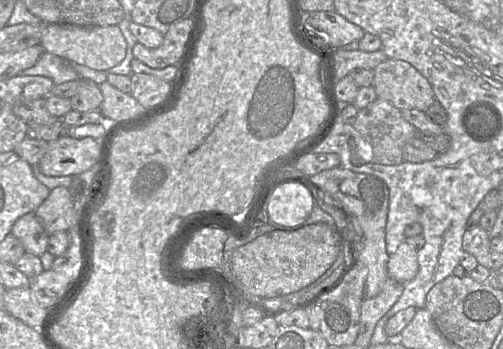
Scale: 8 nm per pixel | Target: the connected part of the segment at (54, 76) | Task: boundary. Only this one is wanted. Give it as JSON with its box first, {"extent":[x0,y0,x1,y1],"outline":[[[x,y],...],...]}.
{"extent":[20,52,82,85],"outline":[[[47,52],[41,55],[33,67],[23,70],[20,75],[47,77],[54,85],[82,79],[69,61]]]}

